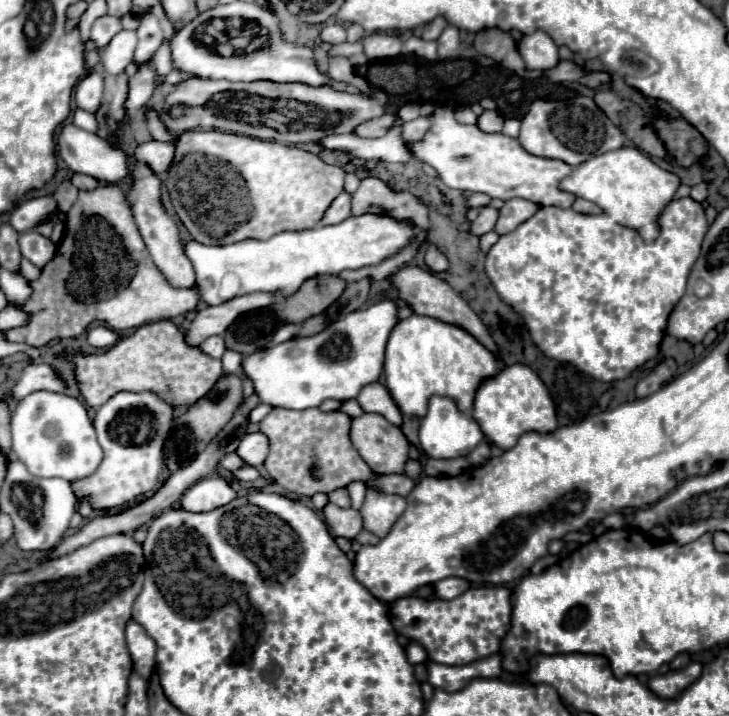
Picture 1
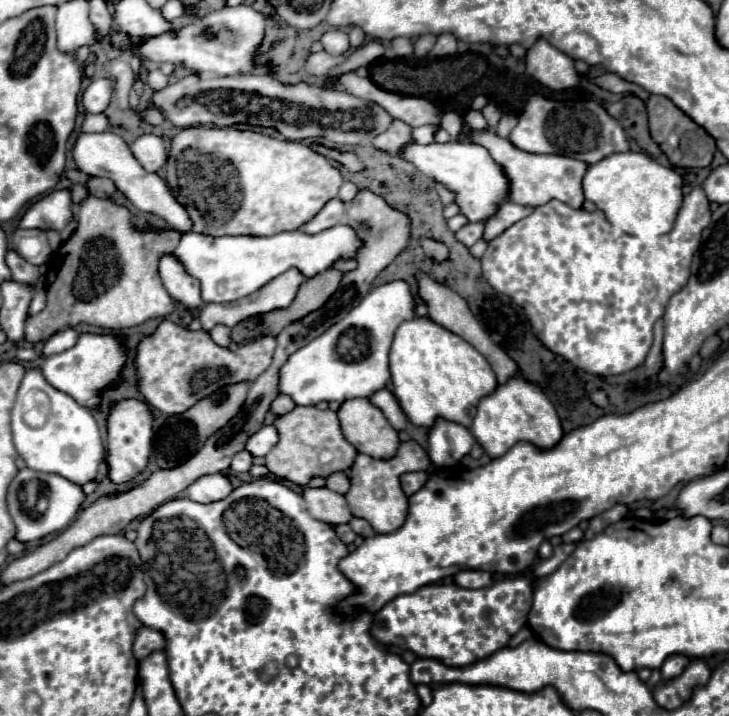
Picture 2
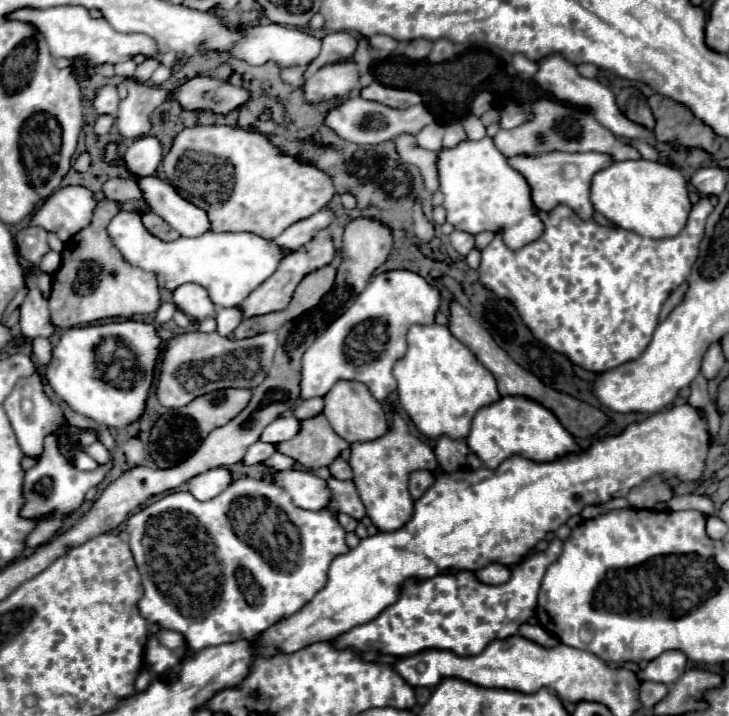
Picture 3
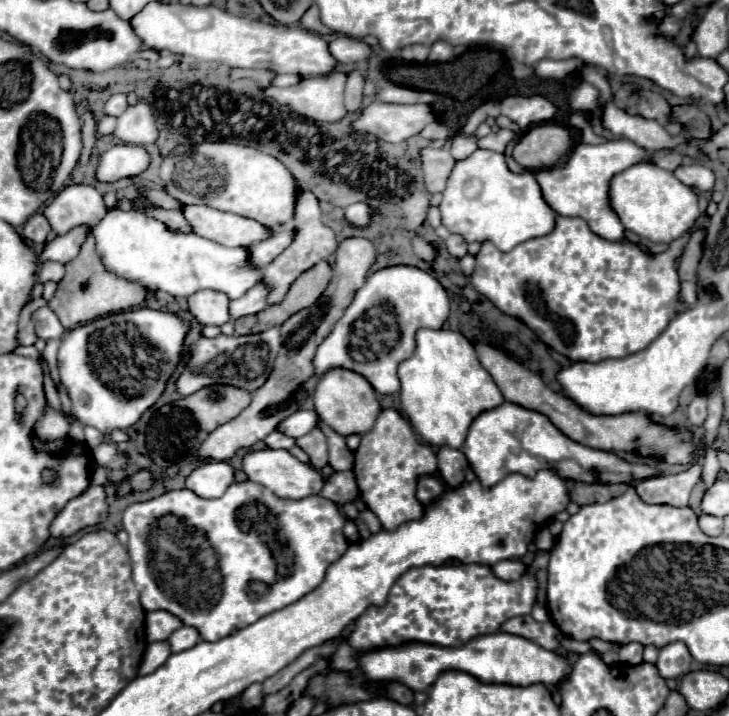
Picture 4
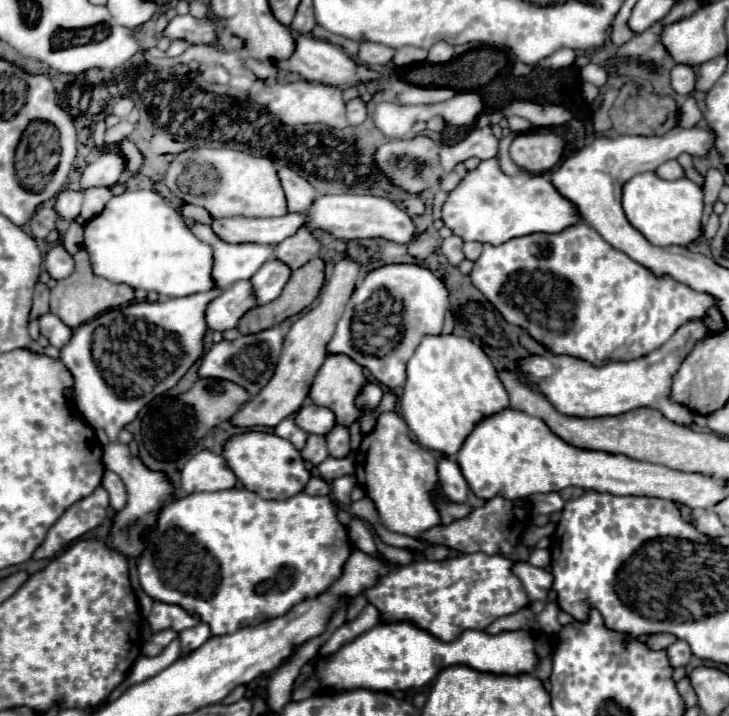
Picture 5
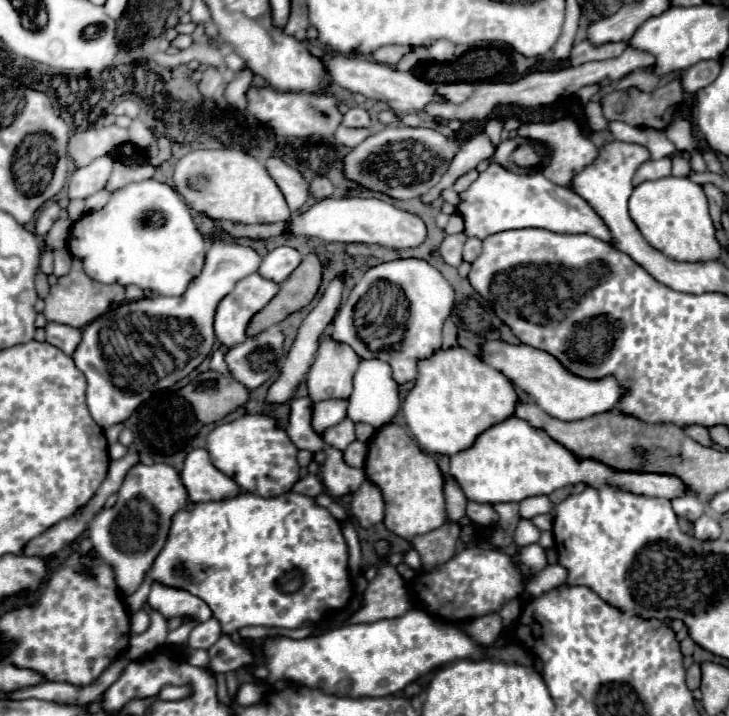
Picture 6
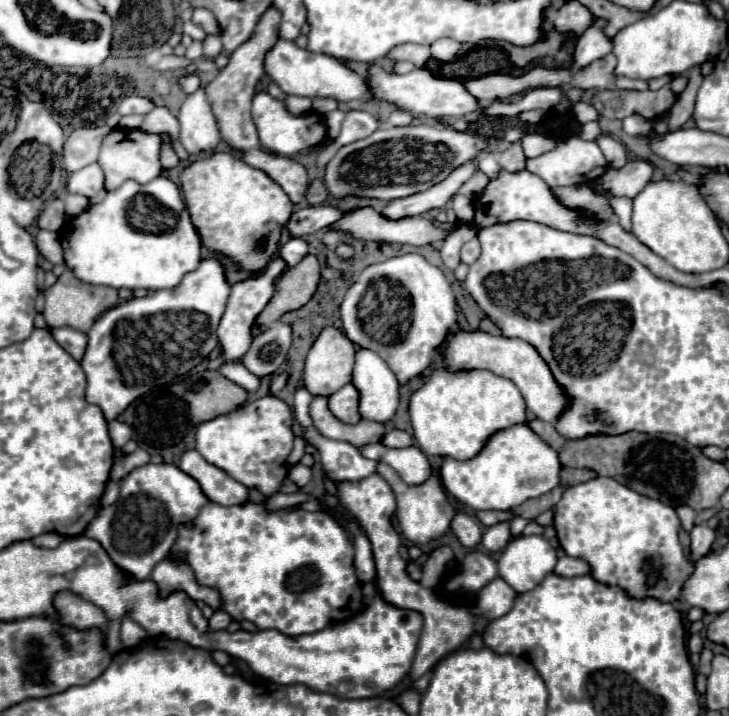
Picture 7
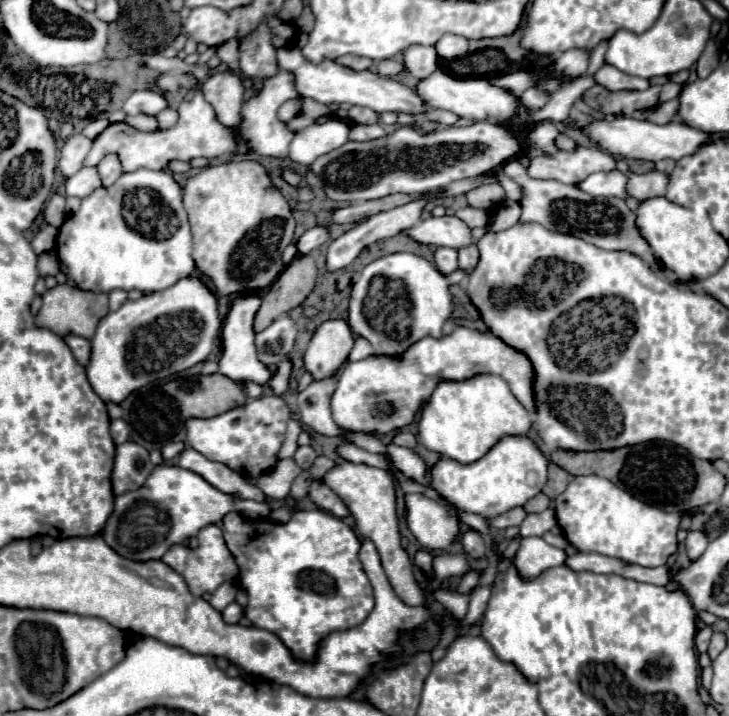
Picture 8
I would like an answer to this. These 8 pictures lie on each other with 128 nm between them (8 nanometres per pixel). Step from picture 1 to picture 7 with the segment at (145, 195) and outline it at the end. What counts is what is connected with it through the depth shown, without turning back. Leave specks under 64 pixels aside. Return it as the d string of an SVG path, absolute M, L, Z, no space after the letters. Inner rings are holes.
M274 256L270 266L262 274L258 274L256 278L242 280L232 286L232 292L230 292L230 298L226 304L226 312L216 330L216 336L222 346L222 356L226 362L240 362L242 356L248 352L248 348L252 344L252 324L254 324L256 316L264 310L264 306L270 302L270 298L274 294L274 280L282 274L284 268L286 268L286 262L280 256Z

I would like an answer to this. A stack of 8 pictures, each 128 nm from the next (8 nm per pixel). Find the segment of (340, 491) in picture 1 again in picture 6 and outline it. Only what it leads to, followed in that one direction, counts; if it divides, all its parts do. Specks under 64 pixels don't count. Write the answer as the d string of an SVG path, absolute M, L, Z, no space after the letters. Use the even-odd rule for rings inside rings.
M342 420L342 422L338 422L336 426L324 430L322 438L324 438L330 446L340 448L340 450L346 450L346 446L356 440L356 436L354 436L354 422Z

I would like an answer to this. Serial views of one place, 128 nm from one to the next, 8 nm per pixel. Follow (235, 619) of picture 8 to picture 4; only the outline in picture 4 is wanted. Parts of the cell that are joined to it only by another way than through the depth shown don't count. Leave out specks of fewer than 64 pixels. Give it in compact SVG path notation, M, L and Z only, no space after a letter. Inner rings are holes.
M182 626L168 638L168 642L172 646L172 652L184 652L184 650L188 650L200 642L200 634L196 628Z

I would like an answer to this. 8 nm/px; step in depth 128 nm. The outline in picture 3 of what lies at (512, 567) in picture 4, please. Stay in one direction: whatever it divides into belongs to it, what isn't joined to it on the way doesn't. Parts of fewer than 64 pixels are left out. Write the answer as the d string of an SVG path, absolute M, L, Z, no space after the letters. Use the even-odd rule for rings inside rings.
M490 564L482 570L476 572L478 580L486 582L486 584L504 584L510 580L510 568L502 566L502 564Z

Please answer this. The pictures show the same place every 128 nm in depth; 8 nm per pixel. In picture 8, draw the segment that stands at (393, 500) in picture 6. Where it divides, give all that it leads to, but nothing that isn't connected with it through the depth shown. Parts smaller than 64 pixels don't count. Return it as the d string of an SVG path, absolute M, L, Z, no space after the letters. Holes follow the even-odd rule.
M402 430L402 432L398 432L398 434L396 434L394 444L396 444L396 446L406 446L406 448L416 448L418 440L416 440L416 436L414 436L412 432ZM406 494L408 528L426 550L444 550L460 534L460 522L436 500L422 494Z

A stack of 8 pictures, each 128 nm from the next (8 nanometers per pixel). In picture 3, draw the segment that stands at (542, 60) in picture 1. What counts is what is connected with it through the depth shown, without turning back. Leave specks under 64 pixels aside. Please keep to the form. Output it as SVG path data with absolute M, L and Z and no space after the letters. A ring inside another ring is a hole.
M554 54L550 58L546 58L544 62L540 62L540 70L538 74L534 76L534 80L548 92L552 92L560 102L568 102L568 104L574 104L574 106L584 106L588 110L592 110L594 118L598 122L602 122L602 126L606 126L610 132L614 132L616 136L620 138L650 138L652 132L648 128L644 128L642 124L636 124L632 120L628 120L620 108L616 106L616 100L614 100L614 94L610 92L610 88L598 84L598 80L588 80L584 76L580 76L576 72L576 66L566 62L560 54Z

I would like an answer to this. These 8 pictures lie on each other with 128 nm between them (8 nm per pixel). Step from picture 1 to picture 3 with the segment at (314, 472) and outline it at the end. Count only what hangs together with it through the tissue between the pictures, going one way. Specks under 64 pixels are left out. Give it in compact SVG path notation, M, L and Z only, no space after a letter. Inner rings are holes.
M322 414L316 418L302 420L302 430L288 442L280 442L278 450L282 454L292 456L306 470L318 470L322 466L330 466L338 454L350 444L338 434L334 434L332 426L326 422ZM428 470L412 472L410 474L410 492L412 492L412 498L418 500L432 484L434 484L434 474L432 472L428 472Z

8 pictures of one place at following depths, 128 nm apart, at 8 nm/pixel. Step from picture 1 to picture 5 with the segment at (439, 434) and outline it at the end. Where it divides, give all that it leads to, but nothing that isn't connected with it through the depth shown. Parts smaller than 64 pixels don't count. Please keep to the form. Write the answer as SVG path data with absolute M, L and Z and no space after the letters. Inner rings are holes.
M442 458L438 464L438 478L440 478L440 488L446 500L450 502L466 502L468 496L468 484L460 472L460 466L452 458Z

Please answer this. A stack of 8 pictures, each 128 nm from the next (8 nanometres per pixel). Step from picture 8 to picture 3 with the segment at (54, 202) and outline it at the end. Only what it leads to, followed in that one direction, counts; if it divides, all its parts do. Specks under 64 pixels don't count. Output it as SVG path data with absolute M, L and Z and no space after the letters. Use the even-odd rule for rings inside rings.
M28 226L28 228L20 230L16 234L16 244L18 244L20 256L34 262L34 264L40 264L42 256L50 250L46 236L48 236L48 232L38 226Z

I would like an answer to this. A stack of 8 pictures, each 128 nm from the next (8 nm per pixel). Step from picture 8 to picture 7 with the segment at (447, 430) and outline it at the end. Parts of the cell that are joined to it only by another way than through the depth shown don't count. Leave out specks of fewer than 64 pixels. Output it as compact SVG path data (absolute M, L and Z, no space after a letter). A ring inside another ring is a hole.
M434 370L428 382L410 398L415 445L428 456L448 456L454 460L474 458L488 438L504 428L526 422L526 404L518 388L502 376L488 370L448 372Z

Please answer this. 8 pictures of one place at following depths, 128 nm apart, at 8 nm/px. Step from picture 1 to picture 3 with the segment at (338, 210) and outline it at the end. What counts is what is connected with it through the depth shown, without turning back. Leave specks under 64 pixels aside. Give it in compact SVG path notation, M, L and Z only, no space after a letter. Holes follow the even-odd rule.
M322 208L318 210L316 214L304 218L304 220L298 220L294 222L292 226L288 226L280 236L276 236L272 242L290 252L290 250L298 250L300 246L306 246L306 242L310 242L310 238L314 238L314 234L318 234L318 230L322 228L328 228L330 222L334 218L334 212L328 210L328 208Z

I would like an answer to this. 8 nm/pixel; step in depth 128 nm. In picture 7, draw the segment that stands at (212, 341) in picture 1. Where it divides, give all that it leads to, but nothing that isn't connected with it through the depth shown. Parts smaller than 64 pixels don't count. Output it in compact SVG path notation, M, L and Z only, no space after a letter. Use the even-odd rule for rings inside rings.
M292 238L288 244L280 248L280 256L286 260L288 266L298 264L308 254L308 242L304 238Z

